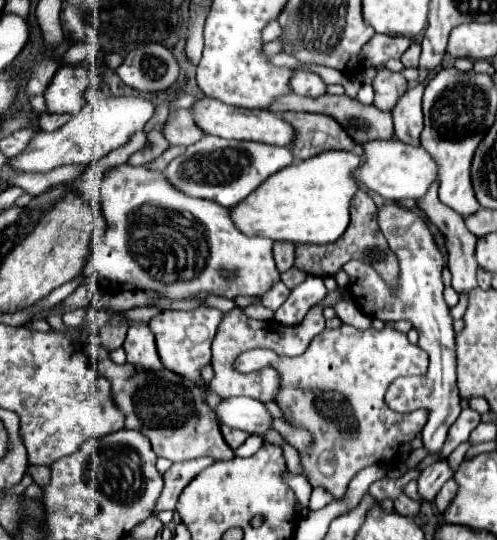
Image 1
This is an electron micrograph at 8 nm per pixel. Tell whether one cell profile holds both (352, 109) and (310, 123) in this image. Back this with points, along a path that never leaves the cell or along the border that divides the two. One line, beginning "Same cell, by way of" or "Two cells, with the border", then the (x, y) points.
Two cells, with the border (281, 114), (286, 111), (299, 111), (330, 116), (343, 127), (343, 130), (349, 133), (349, 136), (355, 142), (362, 143)

